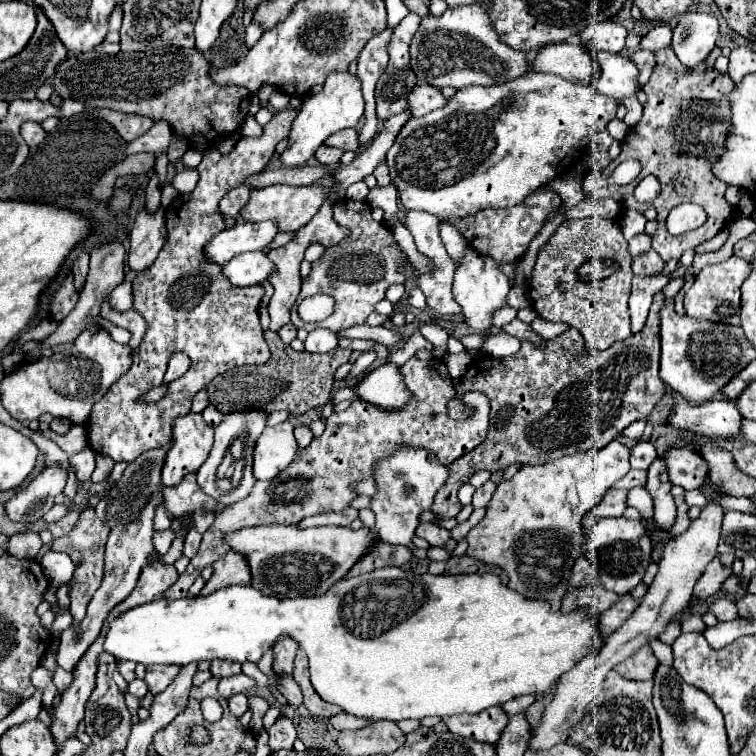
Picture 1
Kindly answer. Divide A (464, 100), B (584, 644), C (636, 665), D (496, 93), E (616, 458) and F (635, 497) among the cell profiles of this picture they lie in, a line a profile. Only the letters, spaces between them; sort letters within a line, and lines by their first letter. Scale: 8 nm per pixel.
A D
B
C
E
F

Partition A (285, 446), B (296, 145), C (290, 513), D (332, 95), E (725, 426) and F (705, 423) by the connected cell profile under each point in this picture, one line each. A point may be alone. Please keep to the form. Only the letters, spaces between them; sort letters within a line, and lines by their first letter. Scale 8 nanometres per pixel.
A
B D
C
E F

